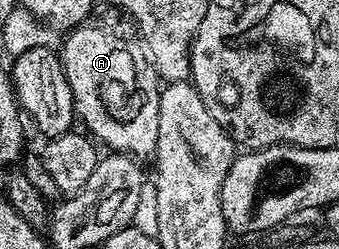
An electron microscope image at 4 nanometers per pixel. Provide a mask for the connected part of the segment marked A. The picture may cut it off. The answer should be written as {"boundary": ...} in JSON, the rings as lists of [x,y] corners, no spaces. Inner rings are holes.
{"boundary":[[[93,21],[70,31],[59,54],[61,68],[69,76],[76,118],[82,119],[84,130],[94,140],[105,142],[110,152],[152,156],[159,137],[161,87],[145,48],[136,38],[128,39],[109,27],[96,27]]]}

